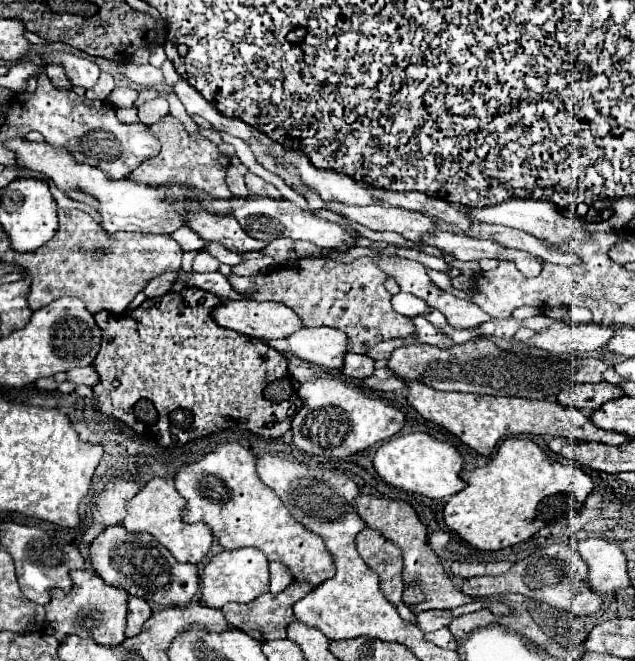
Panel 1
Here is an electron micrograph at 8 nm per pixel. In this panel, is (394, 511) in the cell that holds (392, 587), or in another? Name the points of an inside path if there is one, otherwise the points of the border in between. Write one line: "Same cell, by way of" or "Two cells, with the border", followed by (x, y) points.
Two cells, with the border (366, 526), (380, 531), (385, 539), (392, 541), (396, 548), (402, 551), (404, 586)

